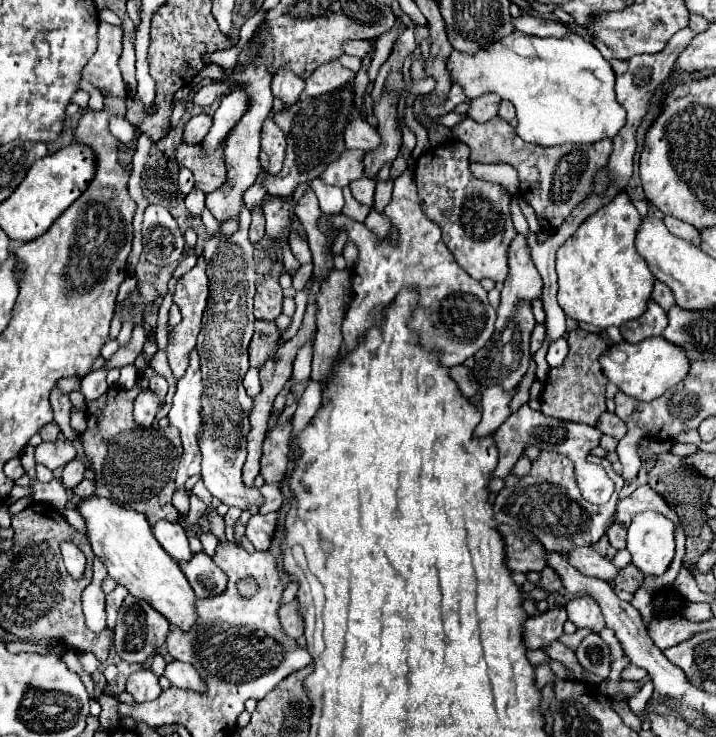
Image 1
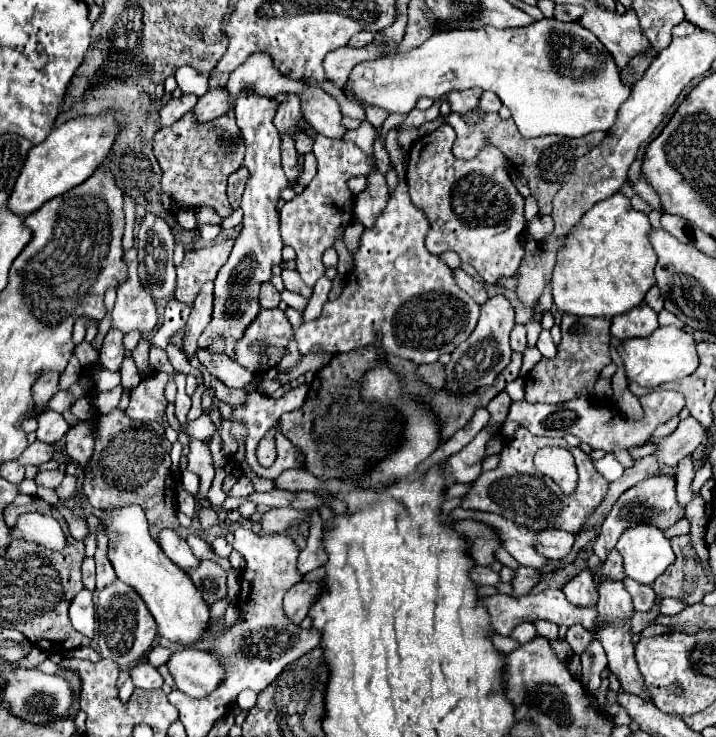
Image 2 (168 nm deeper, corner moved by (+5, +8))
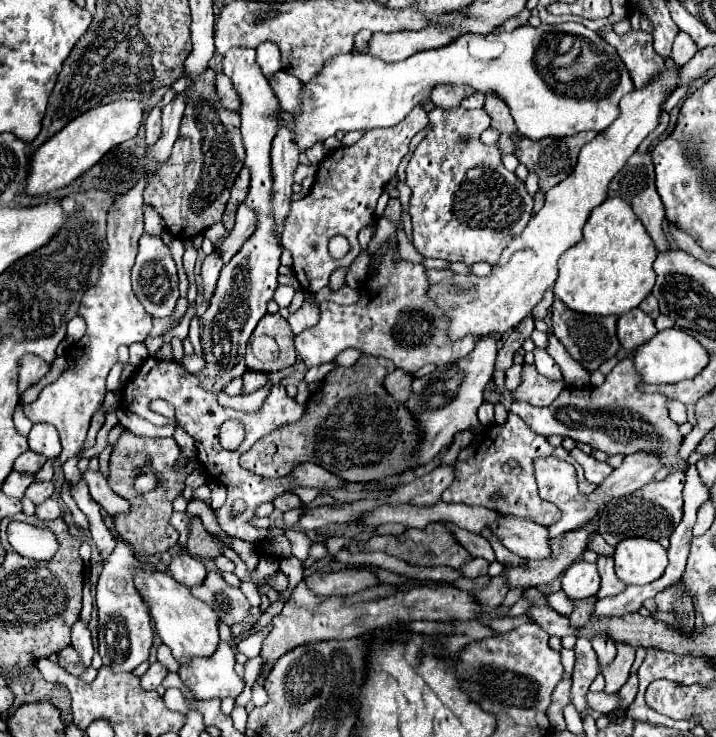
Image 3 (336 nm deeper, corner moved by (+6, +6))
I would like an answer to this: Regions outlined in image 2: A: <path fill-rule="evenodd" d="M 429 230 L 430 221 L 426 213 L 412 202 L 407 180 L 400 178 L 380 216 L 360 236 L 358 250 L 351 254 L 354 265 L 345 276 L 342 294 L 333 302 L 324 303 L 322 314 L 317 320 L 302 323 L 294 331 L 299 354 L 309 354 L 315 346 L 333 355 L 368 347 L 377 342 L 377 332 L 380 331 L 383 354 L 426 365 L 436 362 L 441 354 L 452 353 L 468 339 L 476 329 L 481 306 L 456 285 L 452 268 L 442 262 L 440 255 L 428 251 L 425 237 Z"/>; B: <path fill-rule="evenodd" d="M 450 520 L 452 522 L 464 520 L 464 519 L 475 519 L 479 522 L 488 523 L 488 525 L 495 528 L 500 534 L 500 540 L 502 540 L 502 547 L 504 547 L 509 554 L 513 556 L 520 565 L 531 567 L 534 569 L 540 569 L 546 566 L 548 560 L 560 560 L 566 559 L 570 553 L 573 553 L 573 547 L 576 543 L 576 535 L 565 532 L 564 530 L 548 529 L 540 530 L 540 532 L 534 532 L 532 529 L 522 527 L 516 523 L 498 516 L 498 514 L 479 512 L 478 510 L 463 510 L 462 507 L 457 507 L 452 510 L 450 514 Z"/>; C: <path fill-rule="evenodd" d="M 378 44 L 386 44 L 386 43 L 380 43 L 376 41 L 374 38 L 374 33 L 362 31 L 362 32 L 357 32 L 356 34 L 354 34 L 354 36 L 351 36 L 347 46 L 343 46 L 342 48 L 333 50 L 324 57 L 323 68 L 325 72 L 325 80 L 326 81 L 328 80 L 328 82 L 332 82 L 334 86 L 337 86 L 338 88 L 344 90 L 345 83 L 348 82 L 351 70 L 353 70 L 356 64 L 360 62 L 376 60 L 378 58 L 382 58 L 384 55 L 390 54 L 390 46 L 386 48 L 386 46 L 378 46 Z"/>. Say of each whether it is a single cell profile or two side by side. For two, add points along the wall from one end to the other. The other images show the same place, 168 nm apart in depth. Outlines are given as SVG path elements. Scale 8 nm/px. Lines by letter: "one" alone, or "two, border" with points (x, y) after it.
A: one
B: two, border (537, 533), (537, 551), (548, 559)
C: two, border (375, 41), (373, 40), (363, 46), (347, 46)

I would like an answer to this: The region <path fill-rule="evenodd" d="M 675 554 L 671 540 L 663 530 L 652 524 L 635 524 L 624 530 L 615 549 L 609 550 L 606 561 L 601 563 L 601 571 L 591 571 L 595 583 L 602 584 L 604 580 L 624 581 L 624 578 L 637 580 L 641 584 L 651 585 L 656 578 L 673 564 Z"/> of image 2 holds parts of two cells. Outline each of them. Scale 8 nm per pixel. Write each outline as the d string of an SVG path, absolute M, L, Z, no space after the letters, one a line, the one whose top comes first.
M635 524L624 530L615 550L620 552L627 578L651 585L673 564L671 540L652 524Z
M612 549L608 551L606 561L601 563L601 571L591 571L595 583L602 584L604 580L624 581L627 578L623 567L623 559L618 550Z

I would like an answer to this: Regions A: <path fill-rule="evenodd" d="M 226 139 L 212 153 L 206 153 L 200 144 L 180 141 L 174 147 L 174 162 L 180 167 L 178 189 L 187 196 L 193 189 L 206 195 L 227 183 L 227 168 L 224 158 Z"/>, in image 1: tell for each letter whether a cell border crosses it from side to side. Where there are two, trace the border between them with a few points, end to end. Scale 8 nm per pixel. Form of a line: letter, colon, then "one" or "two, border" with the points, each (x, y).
A: two, border (180, 167), (183, 166), (192, 173), (194, 188)

